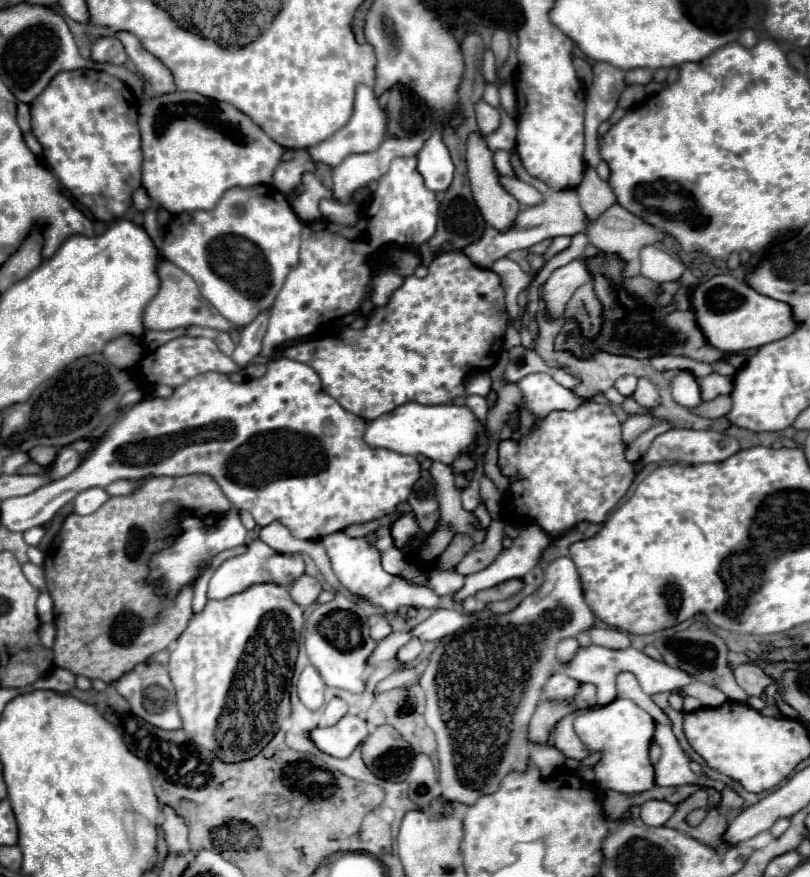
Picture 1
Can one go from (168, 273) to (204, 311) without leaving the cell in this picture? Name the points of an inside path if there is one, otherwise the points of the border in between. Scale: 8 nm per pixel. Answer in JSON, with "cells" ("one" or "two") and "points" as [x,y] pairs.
{"cells":"one","points":[[181,299],[204,307]]}

